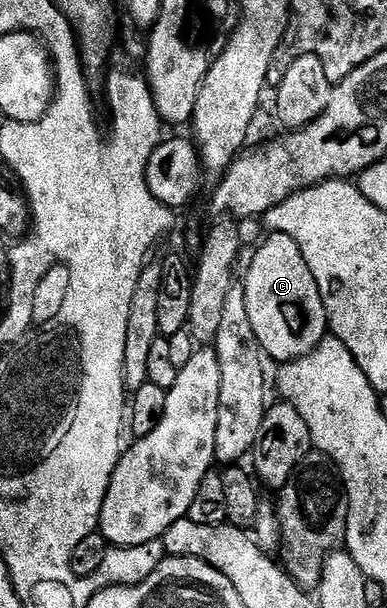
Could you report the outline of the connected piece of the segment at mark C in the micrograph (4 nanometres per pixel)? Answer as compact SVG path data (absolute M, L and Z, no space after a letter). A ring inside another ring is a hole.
M269 233L268 239L256 250L252 263L248 266L248 275L242 279L246 292L246 312L250 312L250 324L254 324L254 336L258 340L261 351L276 364L293 362L318 348L318 344L329 333L328 313L322 304L322 292L318 292L318 284L314 280L314 272L310 272L310 264L306 264L306 256L302 256L302 248L290 236Z

